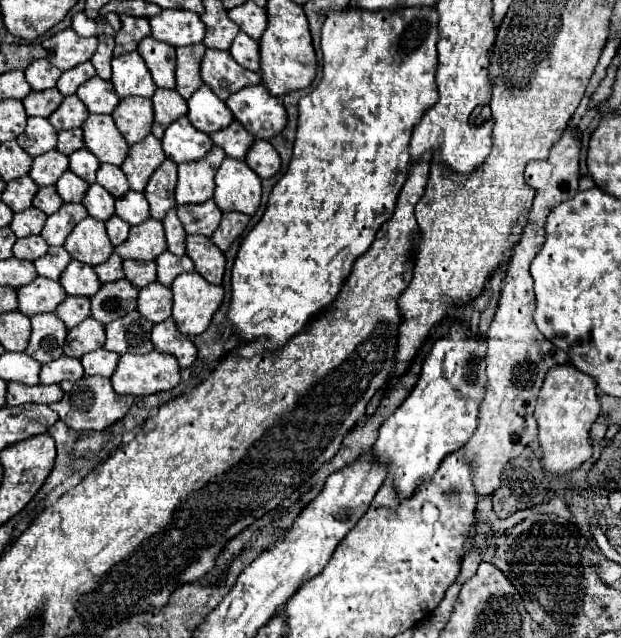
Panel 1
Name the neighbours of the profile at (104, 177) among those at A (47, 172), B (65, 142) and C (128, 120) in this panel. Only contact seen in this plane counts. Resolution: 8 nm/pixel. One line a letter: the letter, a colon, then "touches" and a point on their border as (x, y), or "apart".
A: apart
B: apart
C: apart

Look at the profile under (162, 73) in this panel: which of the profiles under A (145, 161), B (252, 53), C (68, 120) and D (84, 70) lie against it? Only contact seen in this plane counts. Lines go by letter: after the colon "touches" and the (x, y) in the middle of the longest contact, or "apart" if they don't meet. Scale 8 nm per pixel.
A: apart
B: apart
C: apart
D: apart

